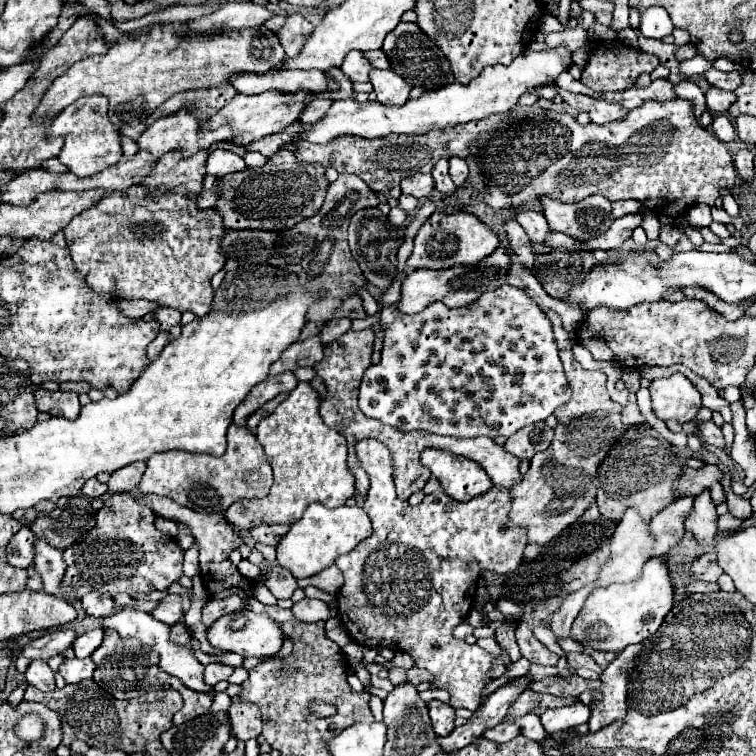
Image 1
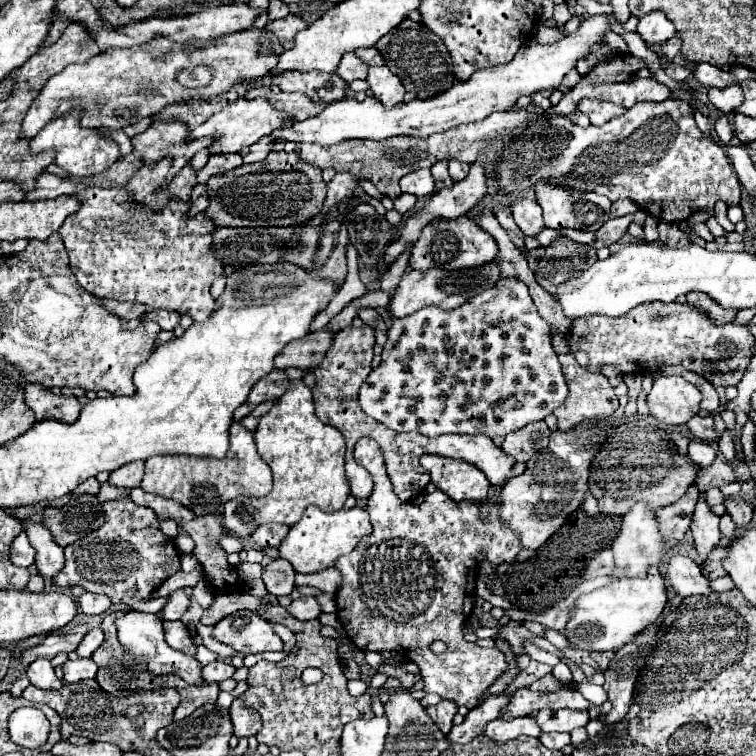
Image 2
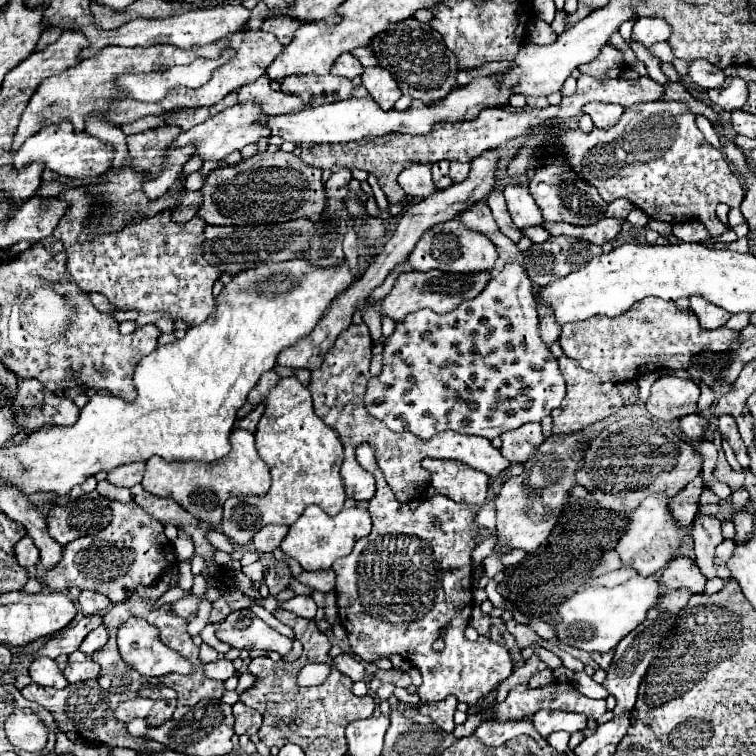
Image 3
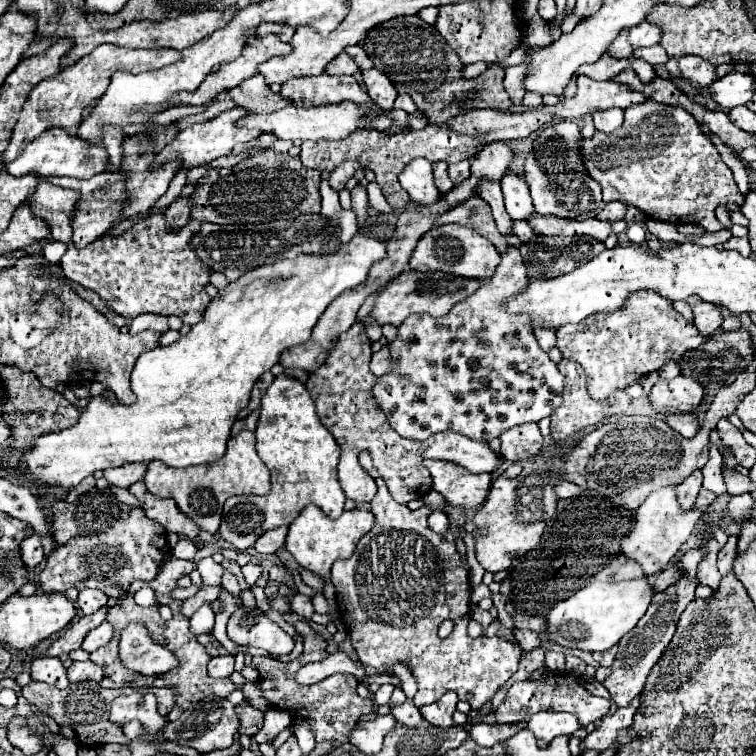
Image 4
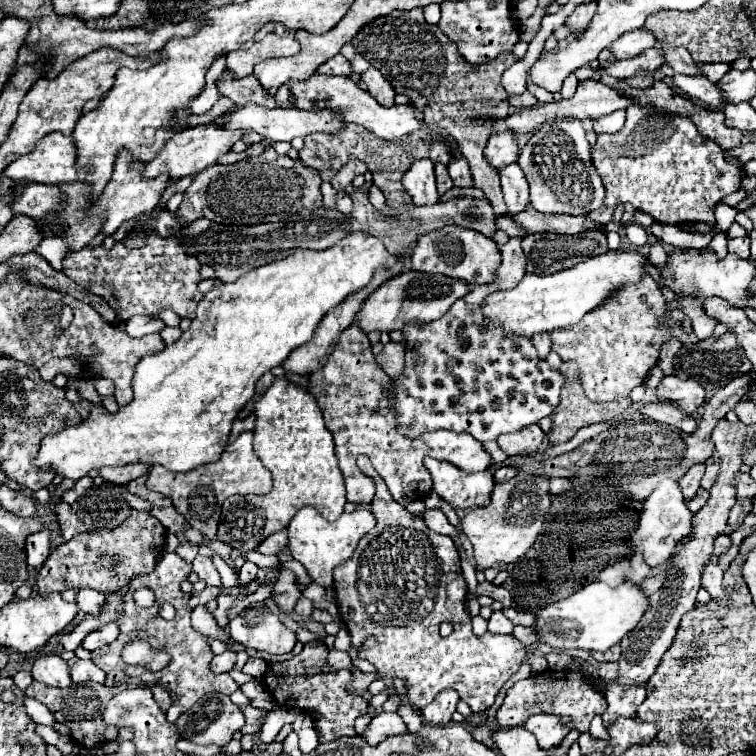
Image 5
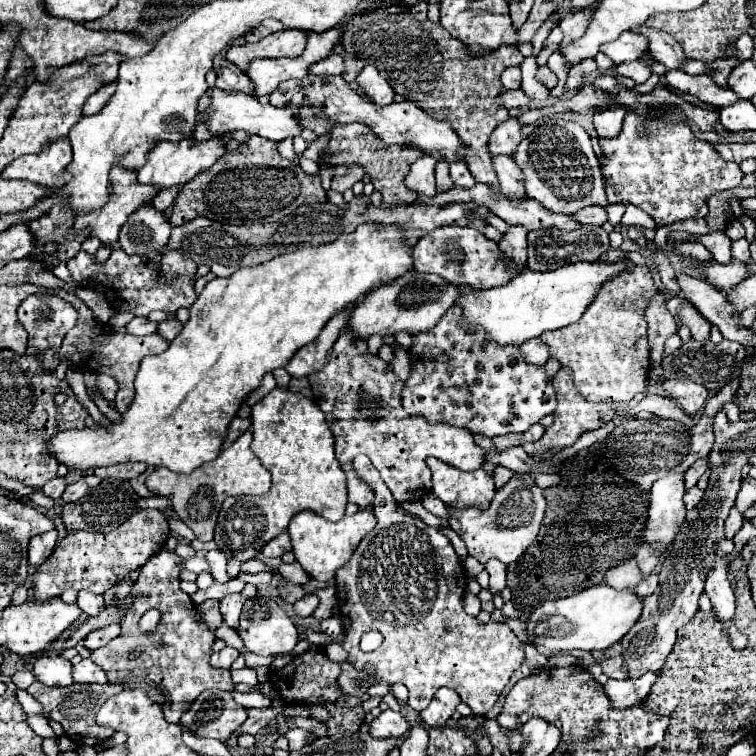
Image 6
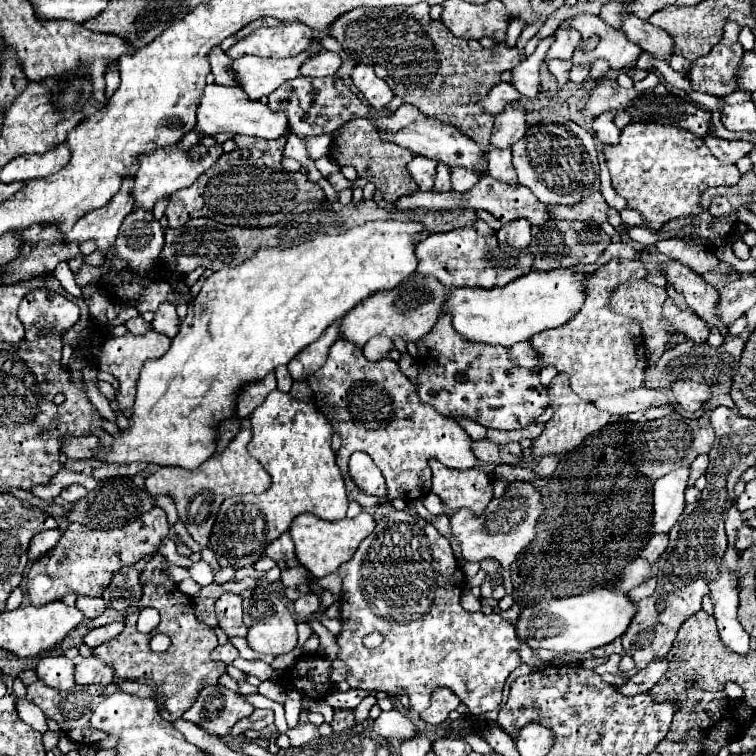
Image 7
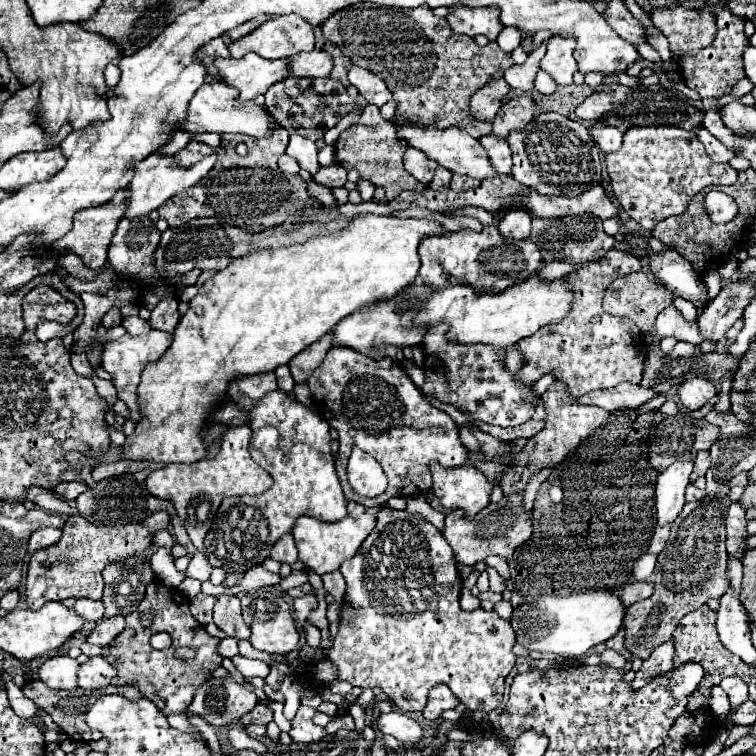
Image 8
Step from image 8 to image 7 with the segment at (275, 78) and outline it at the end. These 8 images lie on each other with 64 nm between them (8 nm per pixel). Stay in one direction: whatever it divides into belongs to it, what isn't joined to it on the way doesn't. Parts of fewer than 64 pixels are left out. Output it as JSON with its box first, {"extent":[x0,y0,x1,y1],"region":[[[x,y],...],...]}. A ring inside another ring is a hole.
{"extent":[232,40,324,100],"region":[[[312,40],[310,46],[306,48],[306,52],[302,52],[294,58],[274,60],[274,58],[242,56],[242,58],[234,60],[232,72],[240,80],[244,92],[252,100],[260,100],[262,96],[268,96],[270,92],[274,92],[282,82],[292,80],[292,78],[300,78],[302,76],[300,66],[308,58],[312,58],[320,52],[324,52],[324,46],[318,40]]]}

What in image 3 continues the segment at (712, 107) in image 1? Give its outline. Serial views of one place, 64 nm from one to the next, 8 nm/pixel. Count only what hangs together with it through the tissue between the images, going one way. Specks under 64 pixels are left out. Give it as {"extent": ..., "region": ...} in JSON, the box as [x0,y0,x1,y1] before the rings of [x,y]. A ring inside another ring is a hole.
{"extent":[707,78,746,112],"region":[[[726,78],[722,88],[707,91],[709,99],[727,112],[741,109],[746,104],[746,82],[742,78]]]}

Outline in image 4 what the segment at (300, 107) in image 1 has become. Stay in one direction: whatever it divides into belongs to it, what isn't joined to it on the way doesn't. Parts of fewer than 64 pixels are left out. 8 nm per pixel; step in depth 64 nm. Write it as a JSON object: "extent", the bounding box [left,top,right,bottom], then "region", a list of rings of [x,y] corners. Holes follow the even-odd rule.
{"extent":[170,106,262,168],"region":[[[236,106],[232,110],[226,110],[222,114],[218,114],[216,118],[208,120],[208,122],[202,122],[202,124],[194,124],[186,130],[180,130],[178,136],[170,142],[170,148],[174,150],[172,156],[180,156],[182,158],[182,168],[194,168],[194,166],[202,166],[202,164],[208,164],[220,156],[228,156],[232,152],[232,148],[238,144],[238,142],[250,142],[254,138],[258,138],[262,132],[258,130],[248,130],[248,128],[240,128],[236,126],[236,122],[246,116],[246,110]]]}

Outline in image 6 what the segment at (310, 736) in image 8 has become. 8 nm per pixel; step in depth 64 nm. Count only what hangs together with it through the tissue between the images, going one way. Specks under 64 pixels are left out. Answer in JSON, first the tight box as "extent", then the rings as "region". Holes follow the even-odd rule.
{"extent":[286,728,312,752],"region":[[[292,728],[288,734],[286,734],[286,740],[288,740],[288,750],[294,752],[294,750],[300,750],[306,740],[312,736],[312,732],[308,730],[302,730],[302,728]]]}

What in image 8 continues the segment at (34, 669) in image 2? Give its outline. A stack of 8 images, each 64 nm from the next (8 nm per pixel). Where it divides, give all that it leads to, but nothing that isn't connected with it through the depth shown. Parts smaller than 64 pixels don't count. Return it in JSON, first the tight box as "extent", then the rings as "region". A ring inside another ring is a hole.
{"extent":[38,656,80,690],"region":[[[52,656],[44,660],[44,664],[40,666],[38,678],[54,690],[72,690],[78,686],[76,682],[78,666],[80,664],[70,656]]]}

